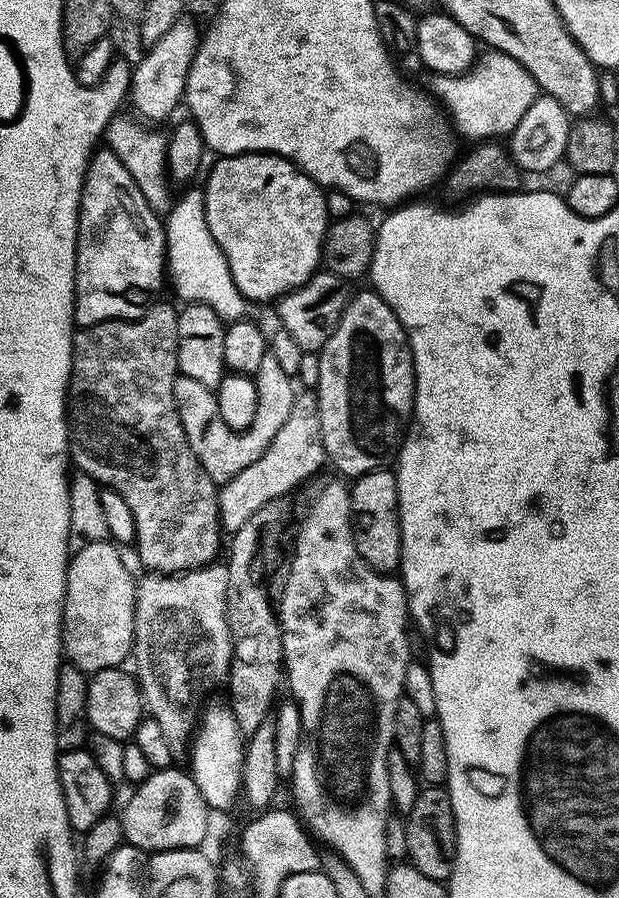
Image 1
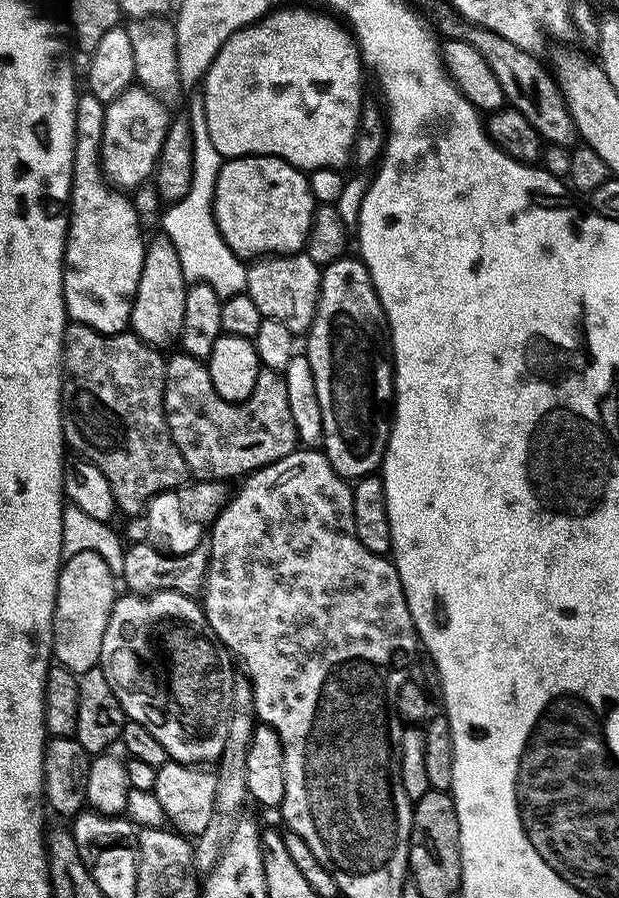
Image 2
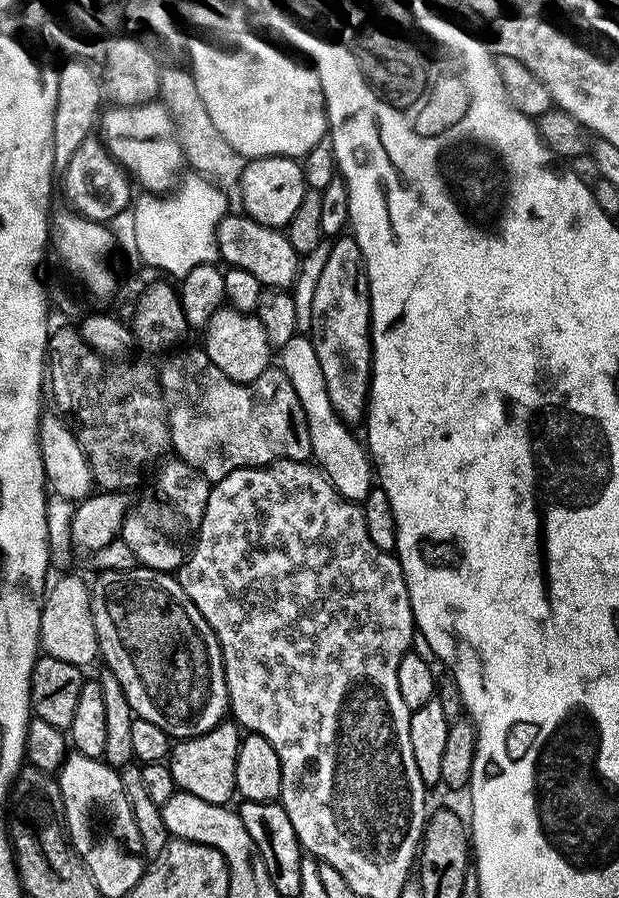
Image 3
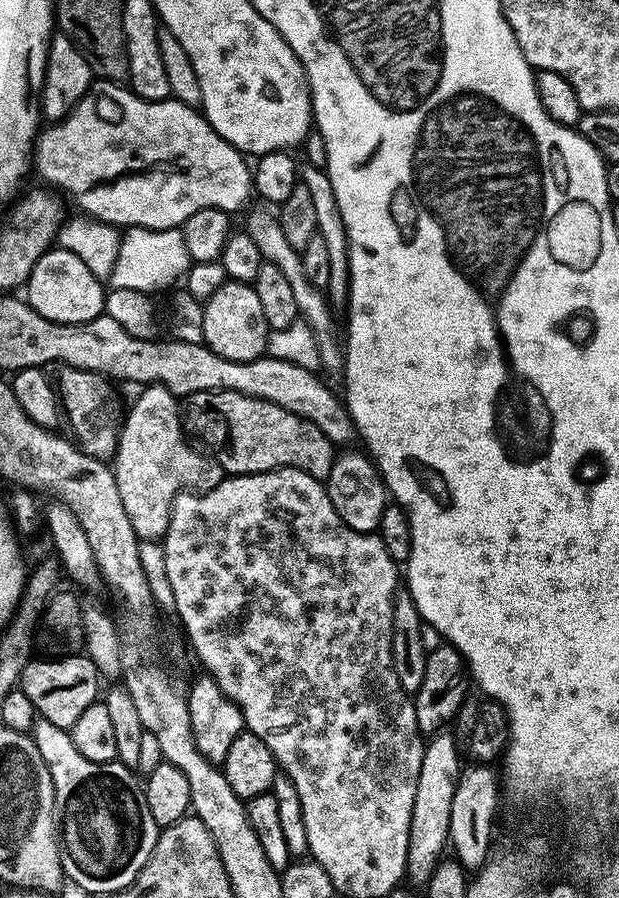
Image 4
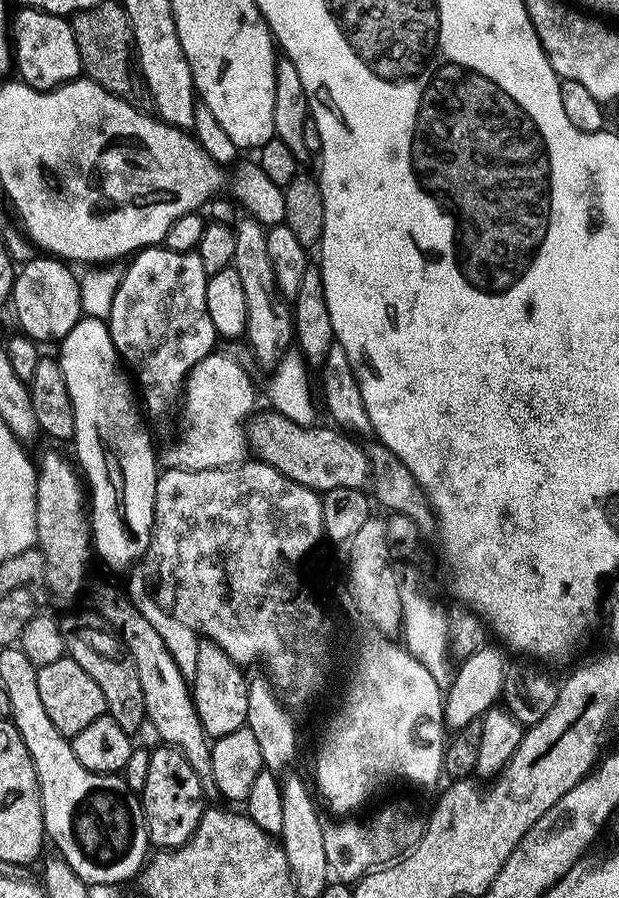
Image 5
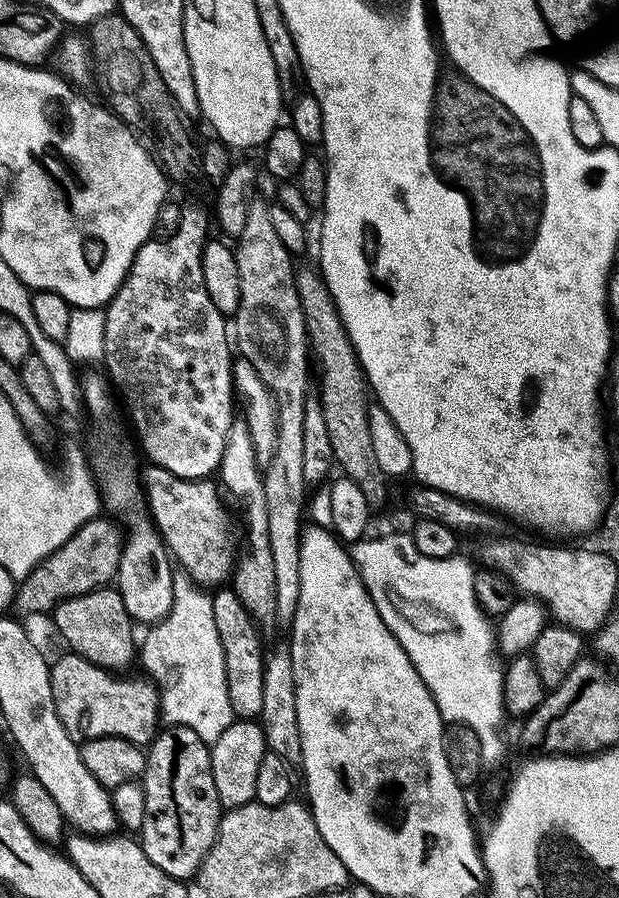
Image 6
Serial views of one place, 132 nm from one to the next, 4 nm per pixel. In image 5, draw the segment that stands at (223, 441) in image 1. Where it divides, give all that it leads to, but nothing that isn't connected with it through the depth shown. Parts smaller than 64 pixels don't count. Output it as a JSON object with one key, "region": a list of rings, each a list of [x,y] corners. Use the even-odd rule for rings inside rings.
{"region":[[[273,410],[253,415],[246,424],[246,439],[249,449],[256,452],[255,459],[269,464],[286,478],[306,486],[311,492],[362,492],[374,484],[372,467],[363,447],[355,444],[351,435],[335,427],[303,428],[290,422]]]}

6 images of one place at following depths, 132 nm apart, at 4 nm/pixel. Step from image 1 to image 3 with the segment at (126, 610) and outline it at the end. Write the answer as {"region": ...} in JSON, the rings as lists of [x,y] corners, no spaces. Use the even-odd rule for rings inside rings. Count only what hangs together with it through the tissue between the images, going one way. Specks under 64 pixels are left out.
{"region":[[[64,576],[47,589],[42,604],[42,626],[40,642],[43,651],[58,658],[58,662],[68,662],[70,666],[91,669],[92,663],[101,659],[98,630],[95,629],[92,613],[92,589],[76,576]]]}

